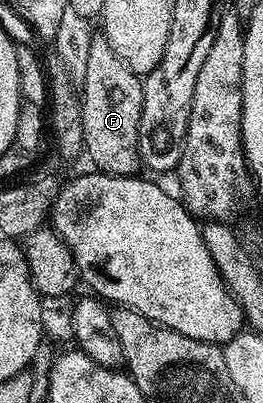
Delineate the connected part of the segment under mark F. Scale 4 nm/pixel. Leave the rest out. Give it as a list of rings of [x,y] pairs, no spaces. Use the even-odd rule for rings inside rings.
[[[95,33],[91,55],[87,55],[87,72],[79,83],[81,118],[83,119],[84,152],[103,173],[132,177],[138,172],[141,157],[137,153],[139,119],[143,111],[143,81],[115,55],[103,33]]]

